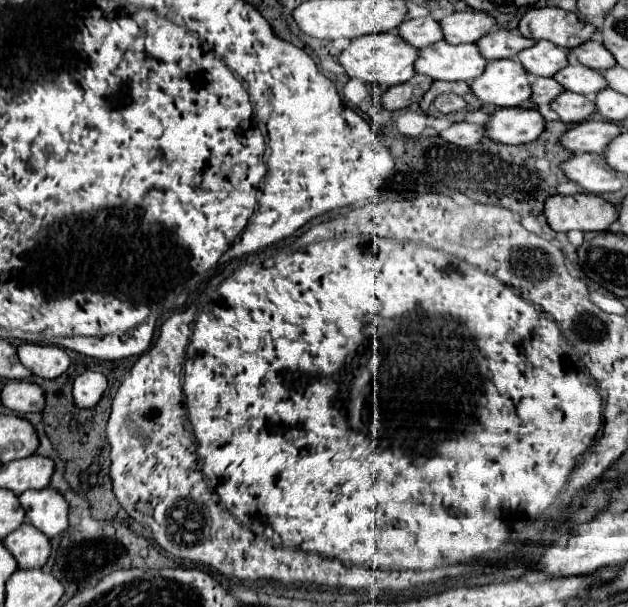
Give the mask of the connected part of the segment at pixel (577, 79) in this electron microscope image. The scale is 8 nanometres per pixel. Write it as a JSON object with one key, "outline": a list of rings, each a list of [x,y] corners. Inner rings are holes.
{"outline":[[[567,65],[565,69],[557,71],[553,75],[553,79],[563,89],[573,91],[573,93],[581,93],[581,95],[587,95],[587,97],[593,97],[601,89],[607,87],[601,73],[597,73],[593,69],[585,69],[585,65]]]}

